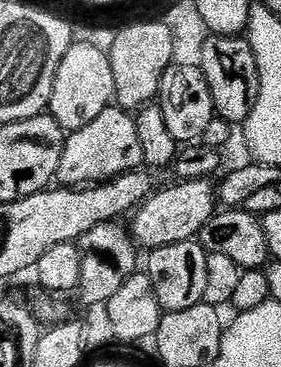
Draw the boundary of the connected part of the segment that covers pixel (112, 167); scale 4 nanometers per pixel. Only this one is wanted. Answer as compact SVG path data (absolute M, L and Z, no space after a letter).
M112 105L95 117L84 129L69 132L60 157L57 182L63 187L84 187L95 183L106 183L129 171L143 166L140 140L137 137L135 116L129 110Z

